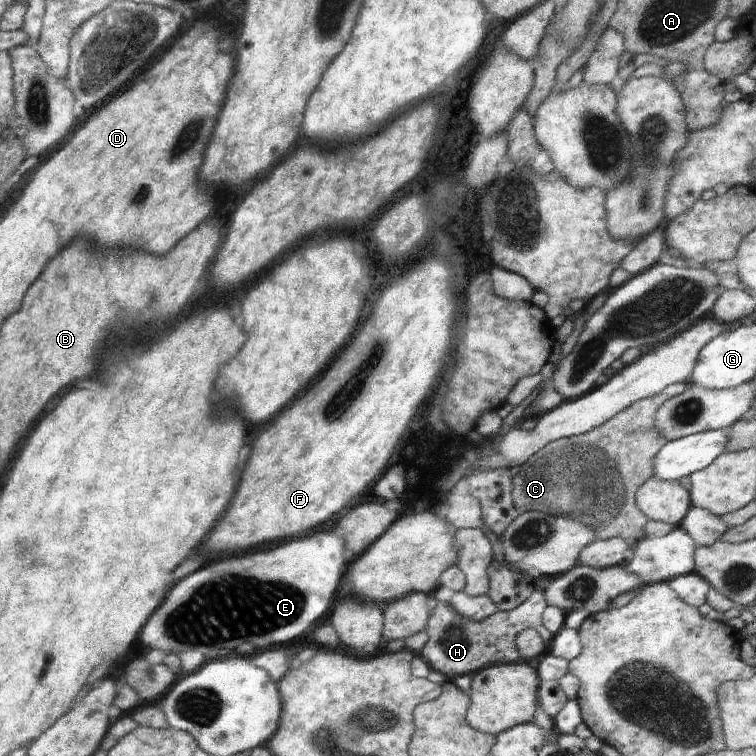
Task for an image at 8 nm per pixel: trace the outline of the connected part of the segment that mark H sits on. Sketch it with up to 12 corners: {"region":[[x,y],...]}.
{"region":[[537,589],[481,621],[438,600],[419,655],[453,680],[519,662],[516,636],[552,634]]}

